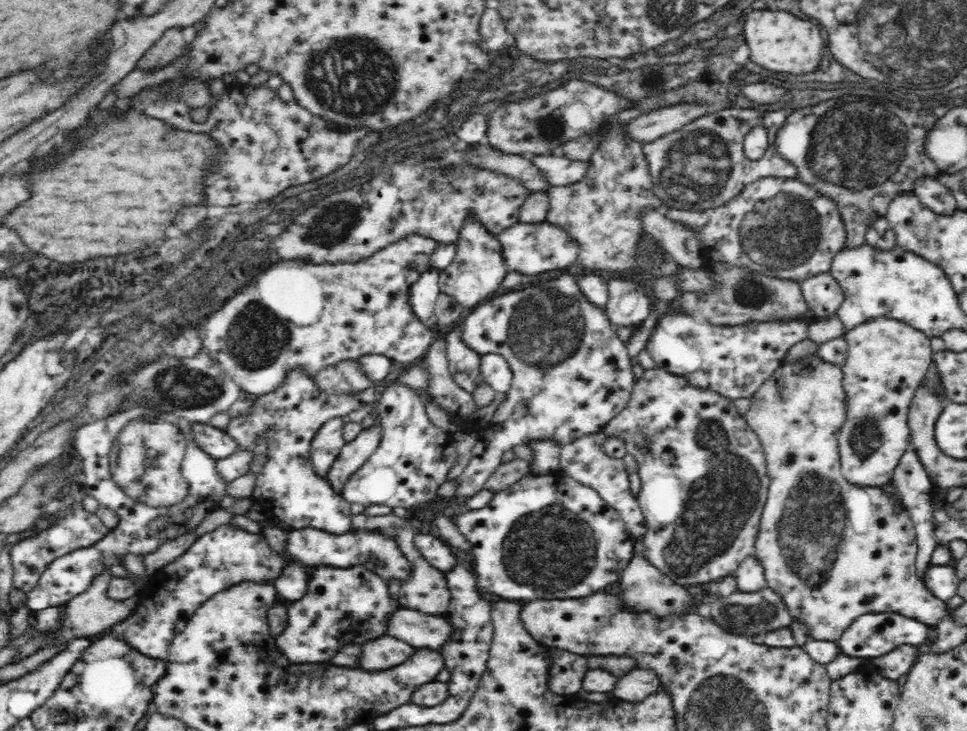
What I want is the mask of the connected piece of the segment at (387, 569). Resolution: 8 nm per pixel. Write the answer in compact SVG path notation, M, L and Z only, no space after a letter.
M300 528L290 530L288 536L288 553L291 555L291 564L282 572L280 578L274 582L277 594L288 602L301 600L307 592L310 572L320 566L330 568L353 568L364 566L373 570L382 577L386 584L390 580L399 580L404 583L413 570L413 565L408 561L397 542L393 538L384 536L379 530L353 530L346 534L332 534L317 528Z

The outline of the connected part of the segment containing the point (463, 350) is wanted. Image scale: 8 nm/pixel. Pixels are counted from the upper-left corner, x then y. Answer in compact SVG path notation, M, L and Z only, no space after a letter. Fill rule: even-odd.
M459 327L446 335L446 358L448 359L450 374L455 383L473 393L474 388L483 382L480 355L470 350L466 343L460 340Z

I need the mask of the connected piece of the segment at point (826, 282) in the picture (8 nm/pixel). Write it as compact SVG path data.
M828 272L813 276L802 282L801 291L810 314L824 318L834 316L845 299L838 281Z

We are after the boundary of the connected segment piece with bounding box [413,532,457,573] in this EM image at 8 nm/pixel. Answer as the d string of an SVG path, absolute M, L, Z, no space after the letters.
M416 532L413 538L415 548L426 561L442 572L448 572L457 565L454 549L442 539Z

